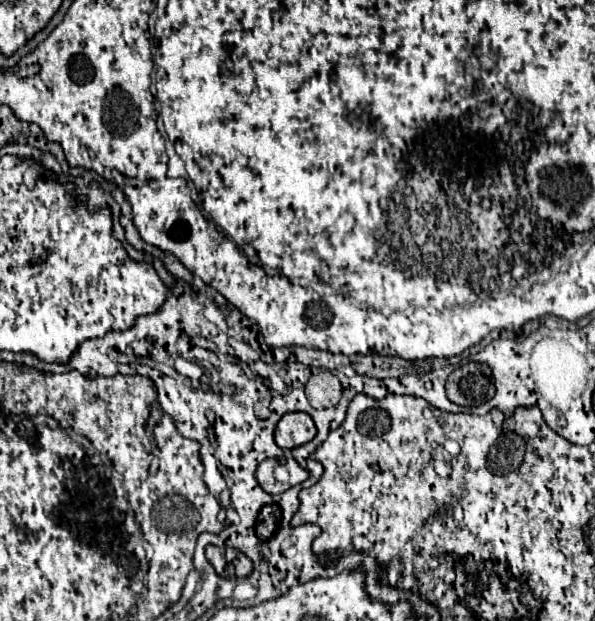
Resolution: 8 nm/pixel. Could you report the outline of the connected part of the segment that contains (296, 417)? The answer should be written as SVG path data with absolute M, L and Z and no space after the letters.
M289 412L285 414L275 428L275 442L283 450L291 450L303 446L315 438L317 430L309 414L305 412Z

